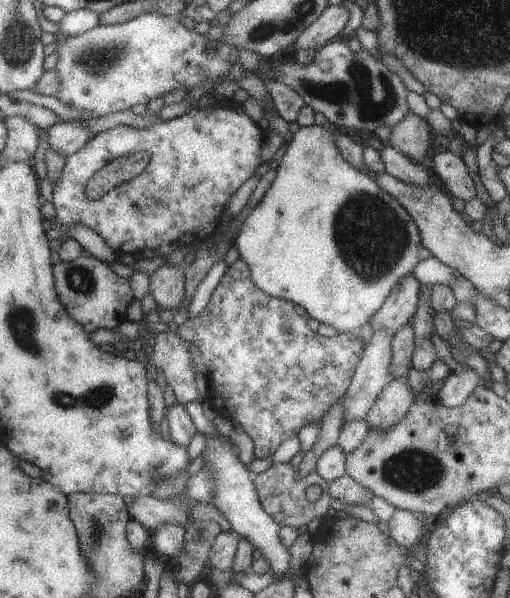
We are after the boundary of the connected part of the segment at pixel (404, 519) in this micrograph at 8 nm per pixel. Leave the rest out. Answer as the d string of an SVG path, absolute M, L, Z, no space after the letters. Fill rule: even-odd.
M396 509L392 517L387 521L390 529L390 537L399 543L404 549L417 543L426 534L426 525L422 525L414 512Z

